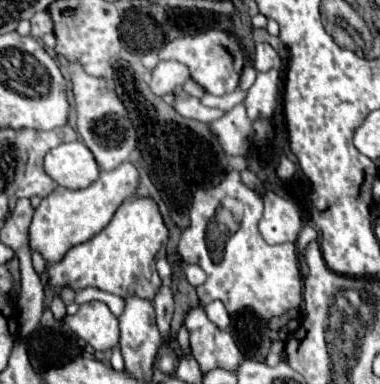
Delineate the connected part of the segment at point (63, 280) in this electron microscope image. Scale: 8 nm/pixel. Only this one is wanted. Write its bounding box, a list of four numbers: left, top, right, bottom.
[47,198,169,300]

